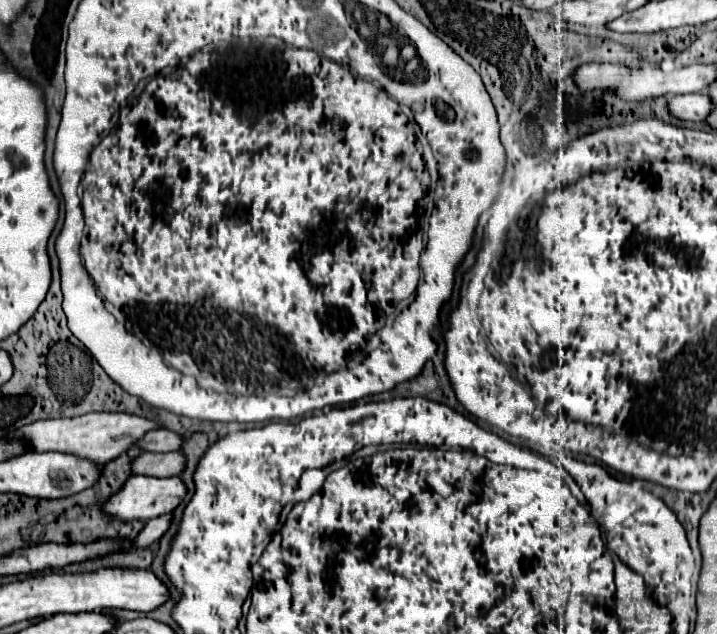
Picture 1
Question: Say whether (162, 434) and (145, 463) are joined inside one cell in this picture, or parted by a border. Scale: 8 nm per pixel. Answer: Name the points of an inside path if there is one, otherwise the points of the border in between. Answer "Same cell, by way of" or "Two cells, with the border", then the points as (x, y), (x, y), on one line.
Two cells, with the border (142, 451), (148, 451), (151, 453), (168, 453), (181, 451)

